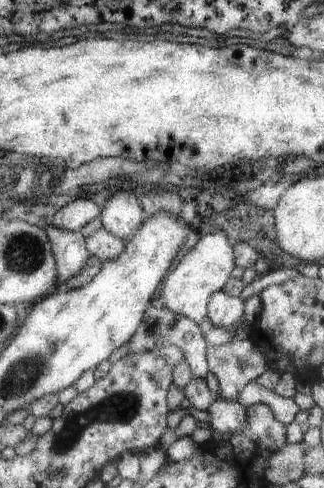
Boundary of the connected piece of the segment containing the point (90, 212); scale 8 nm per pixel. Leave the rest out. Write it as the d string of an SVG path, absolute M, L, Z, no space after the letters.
M76 194L73 201L61 207L54 218L57 228L81 231L97 215L102 214L99 204L91 200L89 195Z

